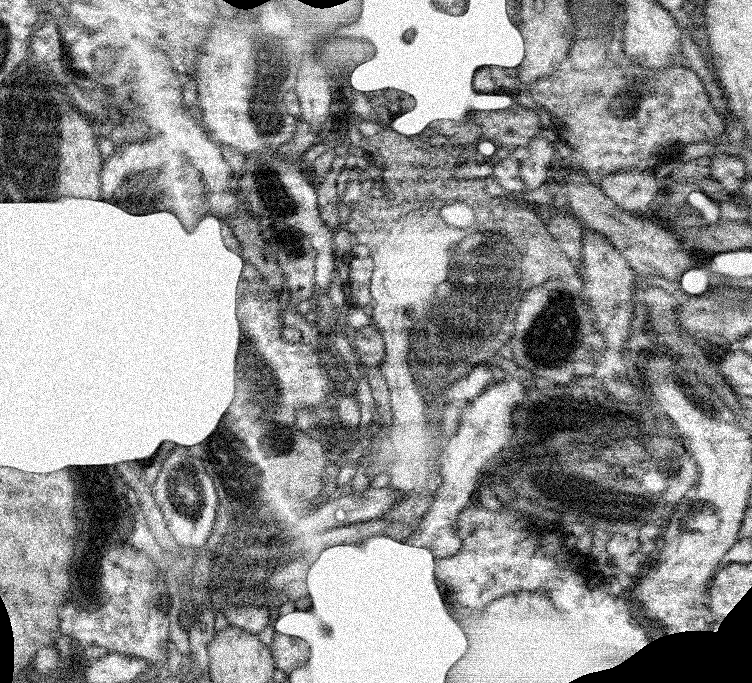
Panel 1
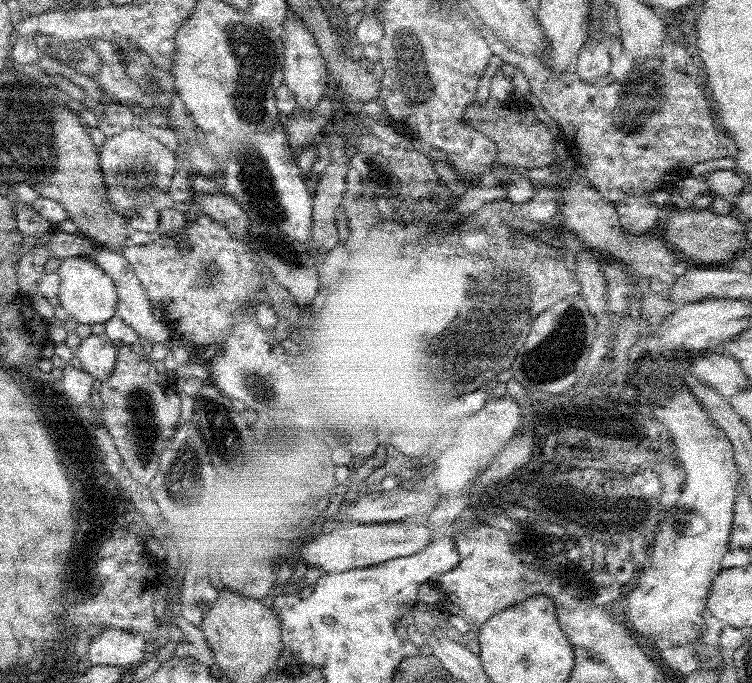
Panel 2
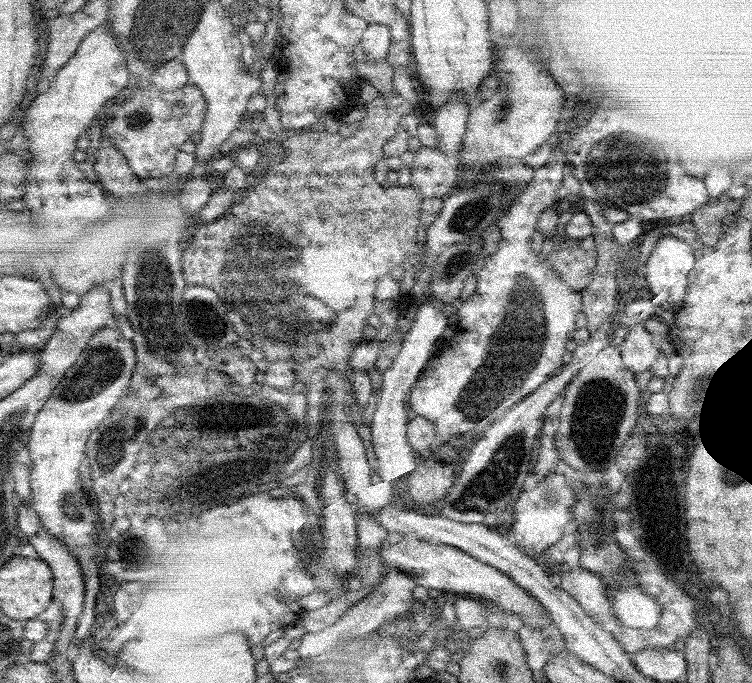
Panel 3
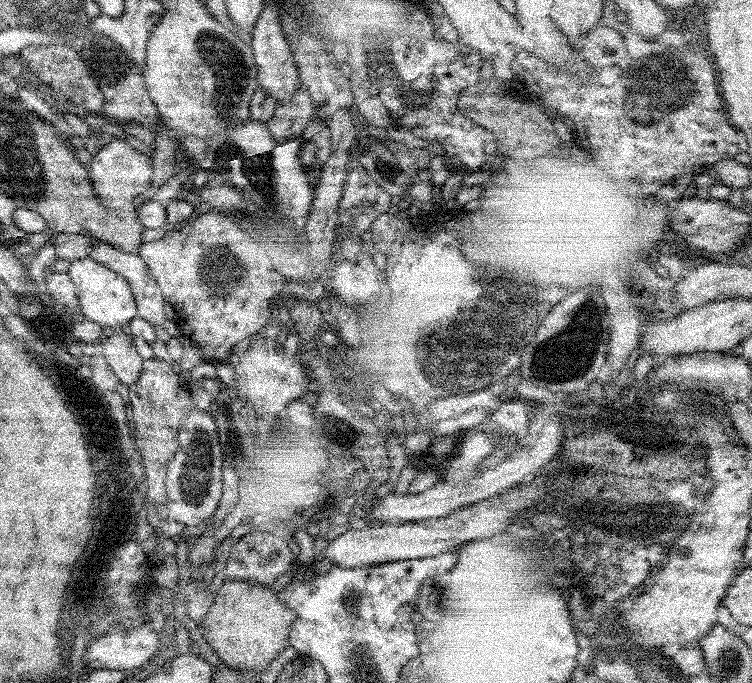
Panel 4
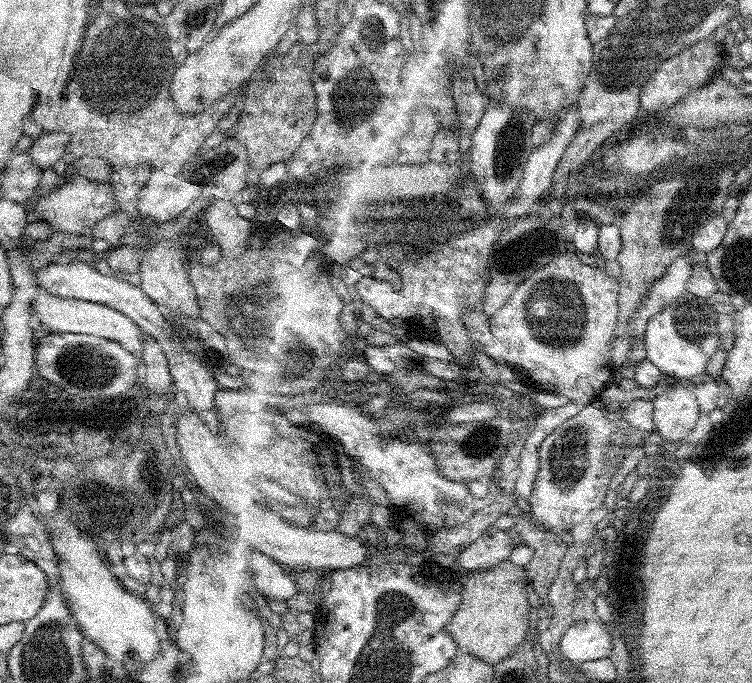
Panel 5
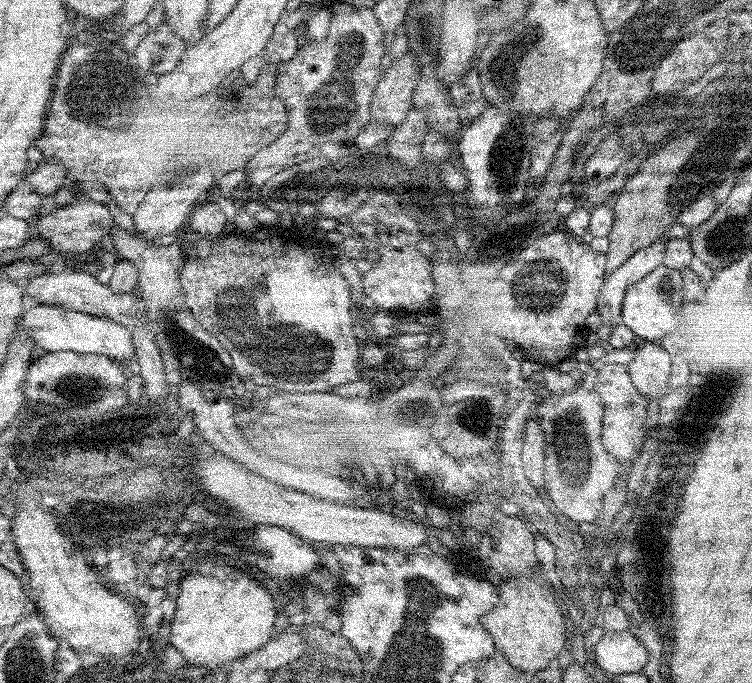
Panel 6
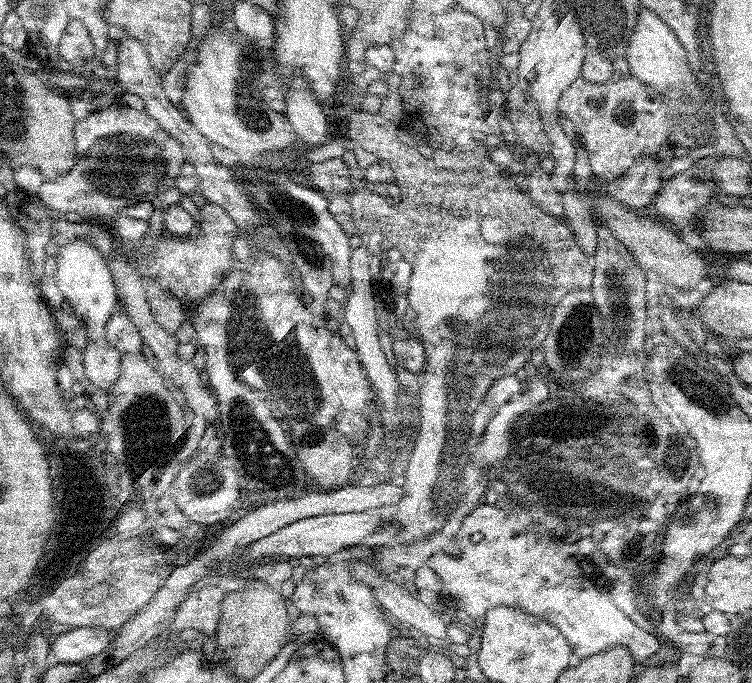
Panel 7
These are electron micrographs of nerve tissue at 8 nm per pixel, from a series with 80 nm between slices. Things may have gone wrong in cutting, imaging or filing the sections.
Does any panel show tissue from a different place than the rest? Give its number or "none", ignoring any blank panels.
none

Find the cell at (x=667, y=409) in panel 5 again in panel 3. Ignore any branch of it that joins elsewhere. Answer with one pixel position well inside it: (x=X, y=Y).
(x=640, y=351)

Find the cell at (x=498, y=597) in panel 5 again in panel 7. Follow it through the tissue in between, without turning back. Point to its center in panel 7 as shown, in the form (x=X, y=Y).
(x=254, y=628)

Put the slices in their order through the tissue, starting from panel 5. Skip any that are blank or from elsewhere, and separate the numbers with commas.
5, 6, 4, 2, 1, 7, 3

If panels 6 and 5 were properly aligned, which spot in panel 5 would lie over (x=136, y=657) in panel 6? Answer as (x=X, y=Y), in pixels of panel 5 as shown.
(x=149, y=658)

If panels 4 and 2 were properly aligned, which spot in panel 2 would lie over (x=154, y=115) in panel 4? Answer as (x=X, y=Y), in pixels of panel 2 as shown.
(x=174, y=105)

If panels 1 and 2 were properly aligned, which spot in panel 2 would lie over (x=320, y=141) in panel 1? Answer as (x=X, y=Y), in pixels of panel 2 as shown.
(x=317, y=144)

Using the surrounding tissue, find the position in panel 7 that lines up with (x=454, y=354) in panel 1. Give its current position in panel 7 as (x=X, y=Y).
(x=485, y=368)

